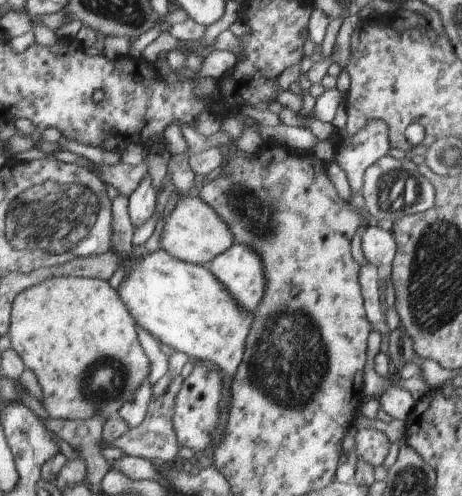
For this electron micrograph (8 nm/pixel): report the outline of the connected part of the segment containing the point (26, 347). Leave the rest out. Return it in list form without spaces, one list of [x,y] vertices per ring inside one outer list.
[[[52,276],[22,292],[19,302],[15,302],[15,314],[10,314],[10,348],[35,375],[41,390],[40,403],[47,416],[67,421],[117,416],[121,406],[133,400],[139,384],[147,380],[150,368],[137,342],[133,318],[117,292],[102,279],[71,276]]]

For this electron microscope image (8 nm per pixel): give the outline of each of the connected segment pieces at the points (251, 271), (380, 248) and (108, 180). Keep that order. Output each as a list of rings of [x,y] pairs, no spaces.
[[[235,243],[222,254],[217,254],[206,267],[217,278],[217,282],[231,294],[231,298],[237,302],[241,310],[251,314],[257,309],[257,304],[261,302],[261,296],[265,292],[263,266],[257,252],[253,252],[253,249],[247,247],[245,243]]]
[[[367,226],[360,240],[361,252],[369,264],[388,270],[398,251],[394,234],[377,226]]]
[[[120,161],[113,165],[94,165],[102,182],[115,188],[121,195],[131,195],[137,184],[145,178],[145,174],[148,174],[145,161],[137,166],[126,165]]]

